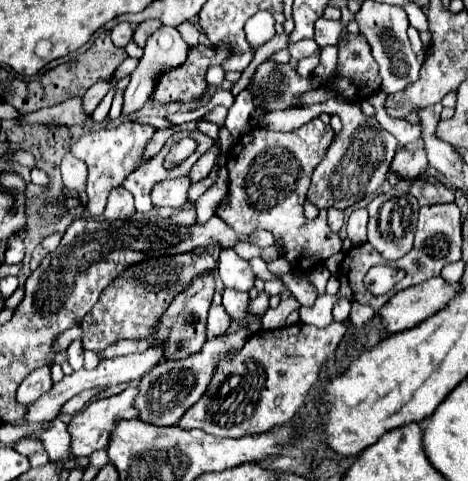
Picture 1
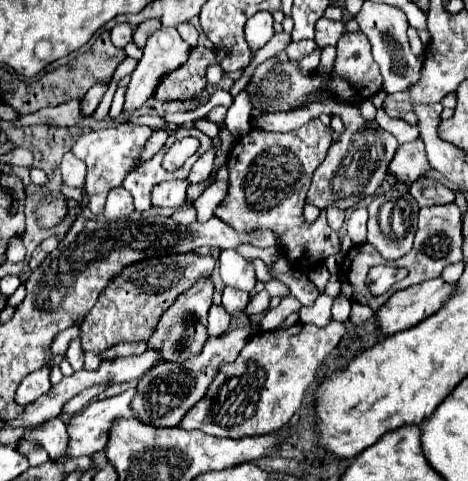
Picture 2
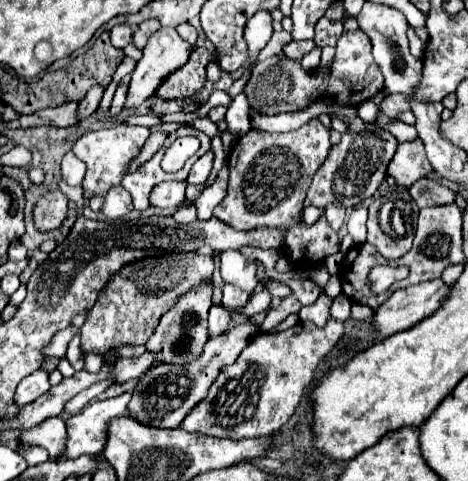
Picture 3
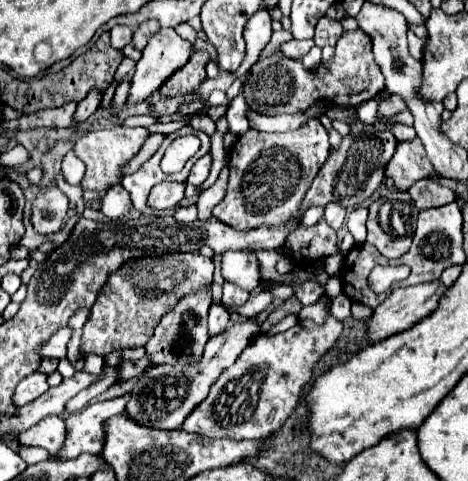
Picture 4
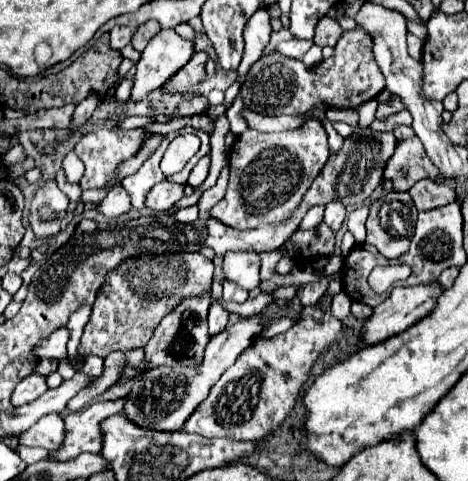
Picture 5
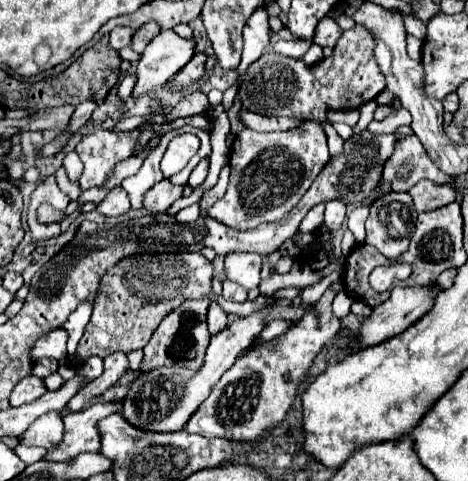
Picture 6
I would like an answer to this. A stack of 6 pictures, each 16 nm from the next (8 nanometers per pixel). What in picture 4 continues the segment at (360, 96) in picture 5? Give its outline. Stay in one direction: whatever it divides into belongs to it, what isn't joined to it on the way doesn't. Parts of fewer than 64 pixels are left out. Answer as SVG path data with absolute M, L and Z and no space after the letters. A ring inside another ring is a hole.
M358 28L354 32L344 32L336 44L336 56L326 64L318 66L316 70L304 70L300 60L290 60L286 56L274 54L256 62L250 70L250 76L244 84L244 96L250 110L258 114L292 114L310 108L316 102L328 100L338 106L360 106L362 102L374 98L378 92L384 90L384 76L374 62L372 56L372 42L368 36Z

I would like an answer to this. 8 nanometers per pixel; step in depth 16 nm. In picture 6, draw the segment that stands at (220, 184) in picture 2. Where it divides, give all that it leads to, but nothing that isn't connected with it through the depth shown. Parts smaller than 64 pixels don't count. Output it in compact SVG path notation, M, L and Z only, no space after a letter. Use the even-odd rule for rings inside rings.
M224 166L224 168L222 168L222 172L220 172L220 178L218 178L218 184L216 184L214 188L210 188L210 190L206 190L206 192L202 194L202 198L200 198L199 201L201 218L208 217L208 208L214 206L214 203L218 202L218 200L224 196L224 192L226 192L228 186L228 174L230 174L230 166Z

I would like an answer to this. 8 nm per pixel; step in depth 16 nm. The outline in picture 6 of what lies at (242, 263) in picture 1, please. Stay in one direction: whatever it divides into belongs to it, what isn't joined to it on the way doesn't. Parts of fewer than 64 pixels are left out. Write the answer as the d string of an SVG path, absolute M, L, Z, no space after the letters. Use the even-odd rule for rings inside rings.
M230 252L224 260L224 276L238 282L242 288L252 290L260 284L260 254L240 254Z

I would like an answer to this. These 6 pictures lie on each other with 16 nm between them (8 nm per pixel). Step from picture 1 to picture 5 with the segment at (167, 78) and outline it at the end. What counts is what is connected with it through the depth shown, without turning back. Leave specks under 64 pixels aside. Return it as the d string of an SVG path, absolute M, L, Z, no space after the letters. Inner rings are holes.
M200 50L194 52L192 58L188 60L188 64L184 68L180 68L166 84L164 84L164 92L168 94L188 94L192 92L204 78L206 78L206 62L208 62L208 52Z

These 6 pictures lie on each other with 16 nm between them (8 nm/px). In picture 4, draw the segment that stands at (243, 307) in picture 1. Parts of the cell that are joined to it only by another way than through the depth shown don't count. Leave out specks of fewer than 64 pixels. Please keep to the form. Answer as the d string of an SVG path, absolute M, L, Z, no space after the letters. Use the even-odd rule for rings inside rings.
M224 284L224 298L222 298L222 302L226 304L226 306L242 306L242 304L246 304L246 300L248 300L248 292L244 292L242 288L236 288L234 284Z

